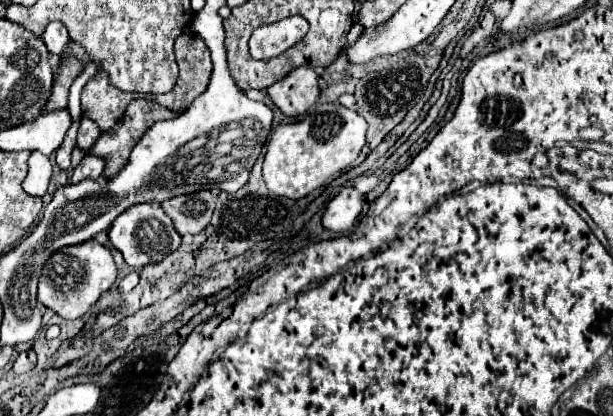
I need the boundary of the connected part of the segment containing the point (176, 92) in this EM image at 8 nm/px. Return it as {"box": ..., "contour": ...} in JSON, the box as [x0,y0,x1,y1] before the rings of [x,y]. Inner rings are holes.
{"box":[139,35,211,113],"contour":[[[187,35],[175,39],[175,57],[179,65],[179,77],[173,91],[165,95],[139,95],[147,97],[149,101],[157,101],[163,107],[181,113],[185,111],[197,95],[207,89],[209,75],[211,75],[211,59],[209,47],[199,35]]]}

